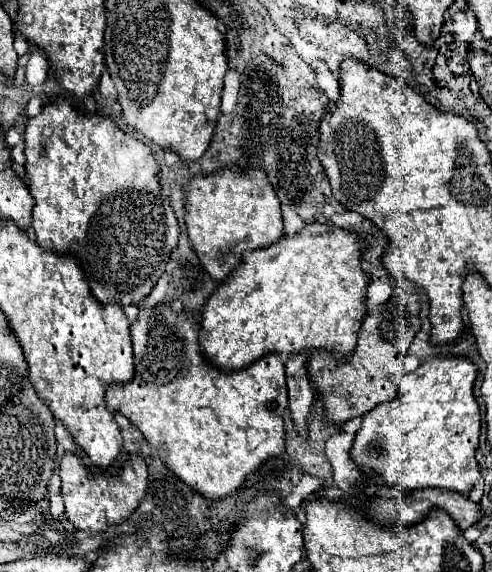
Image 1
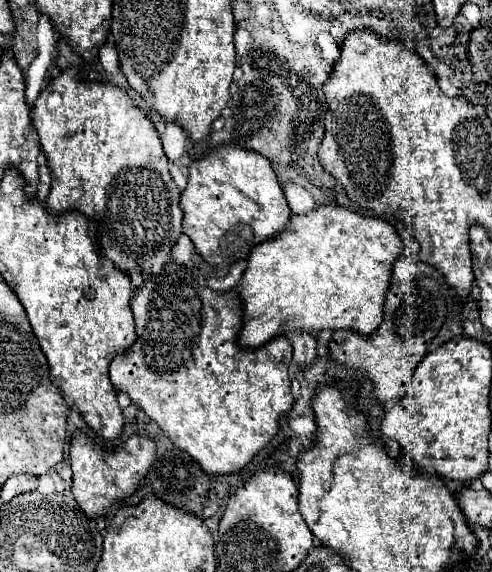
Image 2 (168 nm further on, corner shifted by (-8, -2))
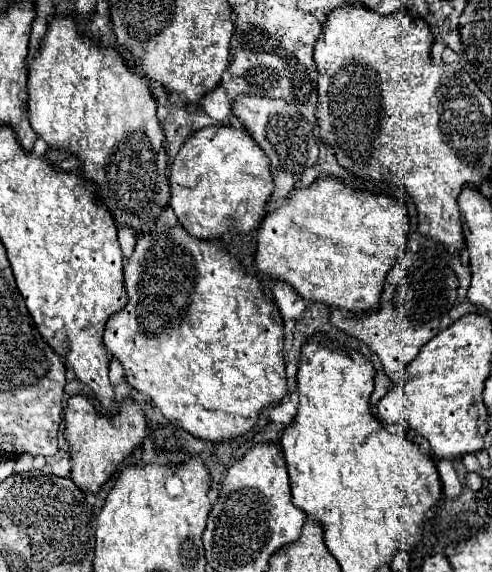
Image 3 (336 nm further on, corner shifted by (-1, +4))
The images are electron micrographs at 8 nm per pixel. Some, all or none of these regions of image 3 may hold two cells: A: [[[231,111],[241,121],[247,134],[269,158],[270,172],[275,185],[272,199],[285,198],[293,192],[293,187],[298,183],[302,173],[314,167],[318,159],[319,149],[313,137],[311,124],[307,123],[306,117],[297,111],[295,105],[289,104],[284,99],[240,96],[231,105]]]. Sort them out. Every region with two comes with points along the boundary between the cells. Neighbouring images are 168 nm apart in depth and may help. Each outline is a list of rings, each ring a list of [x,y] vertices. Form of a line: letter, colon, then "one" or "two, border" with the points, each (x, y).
A: one

